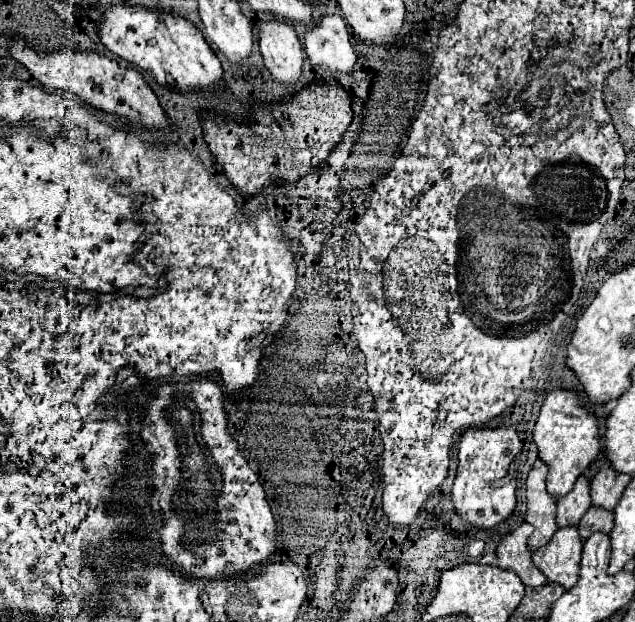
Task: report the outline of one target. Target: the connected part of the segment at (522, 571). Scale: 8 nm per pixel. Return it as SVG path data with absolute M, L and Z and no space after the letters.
M524 522L508 538L504 538L496 550L498 566L508 568L520 576L520 580L530 588L540 588L548 580L532 564L532 550L528 548L528 536L532 536L532 524Z

